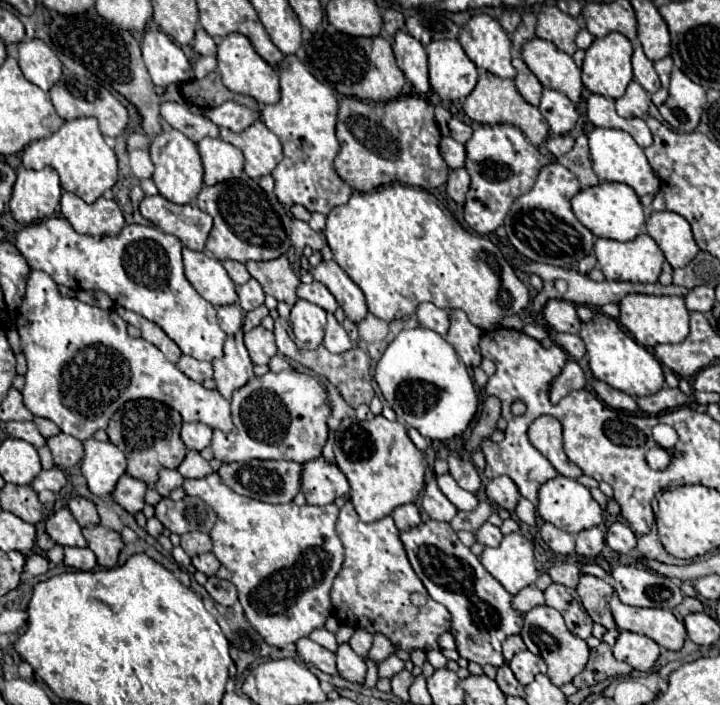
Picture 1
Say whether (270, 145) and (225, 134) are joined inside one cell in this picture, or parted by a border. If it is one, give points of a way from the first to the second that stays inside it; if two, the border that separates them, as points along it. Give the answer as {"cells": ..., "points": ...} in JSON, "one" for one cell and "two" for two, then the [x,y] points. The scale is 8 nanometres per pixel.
{"cells":"one","points":[[269,142]]}

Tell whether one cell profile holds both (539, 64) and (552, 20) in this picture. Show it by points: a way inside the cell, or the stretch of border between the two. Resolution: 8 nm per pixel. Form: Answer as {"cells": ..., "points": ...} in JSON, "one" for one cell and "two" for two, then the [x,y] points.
{"cells":"two","points":[[535,35],[542,40],[553,42],[560,50],[572,56]]}

